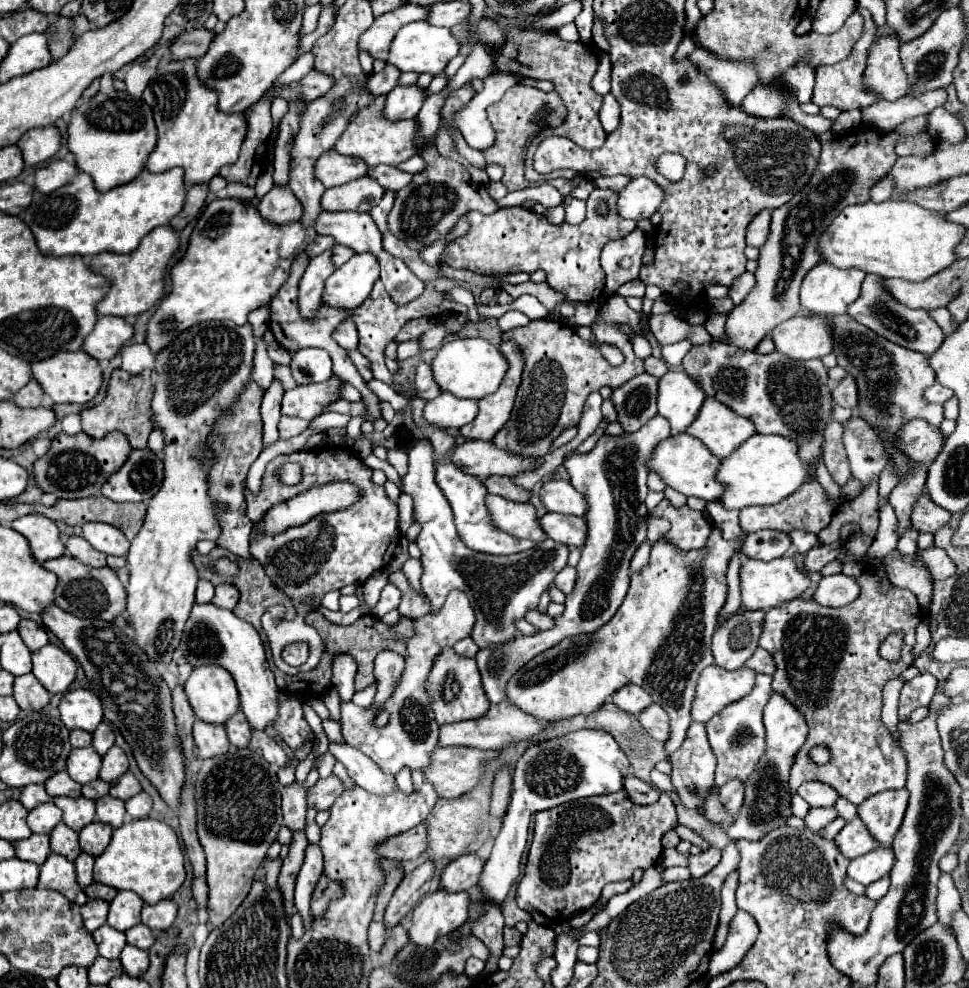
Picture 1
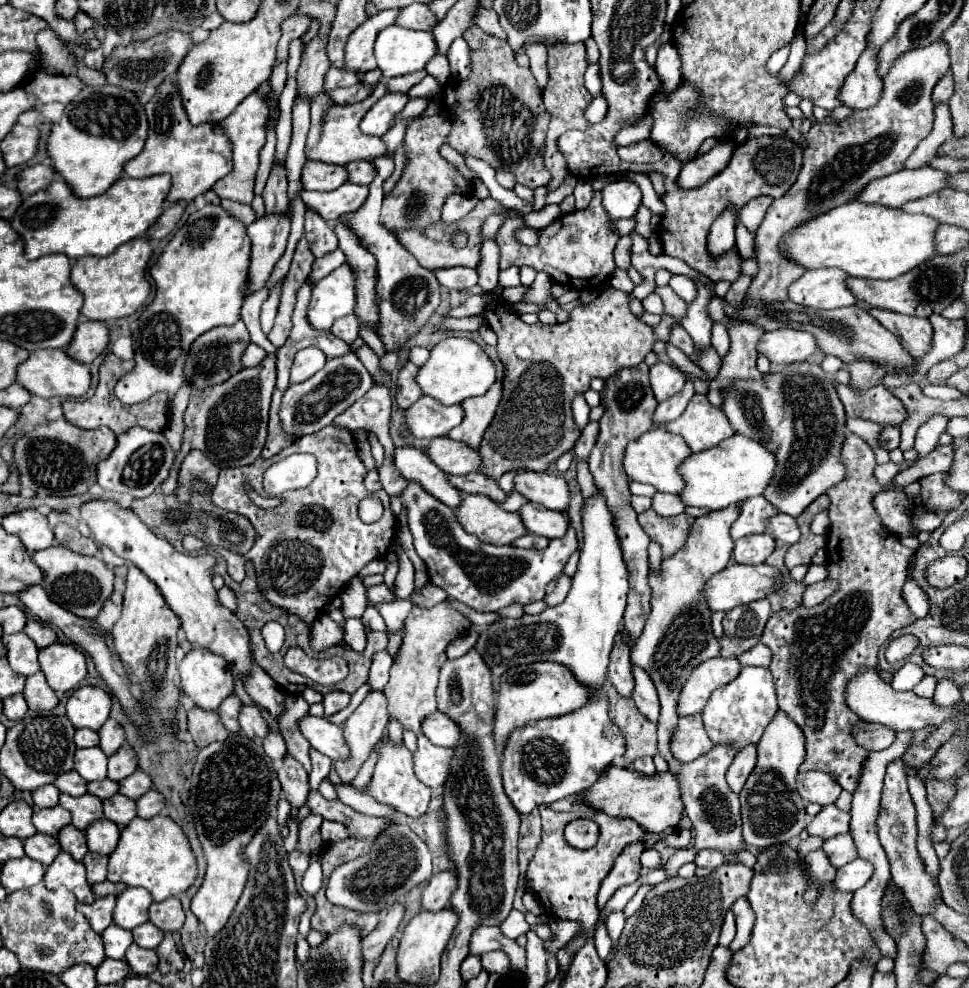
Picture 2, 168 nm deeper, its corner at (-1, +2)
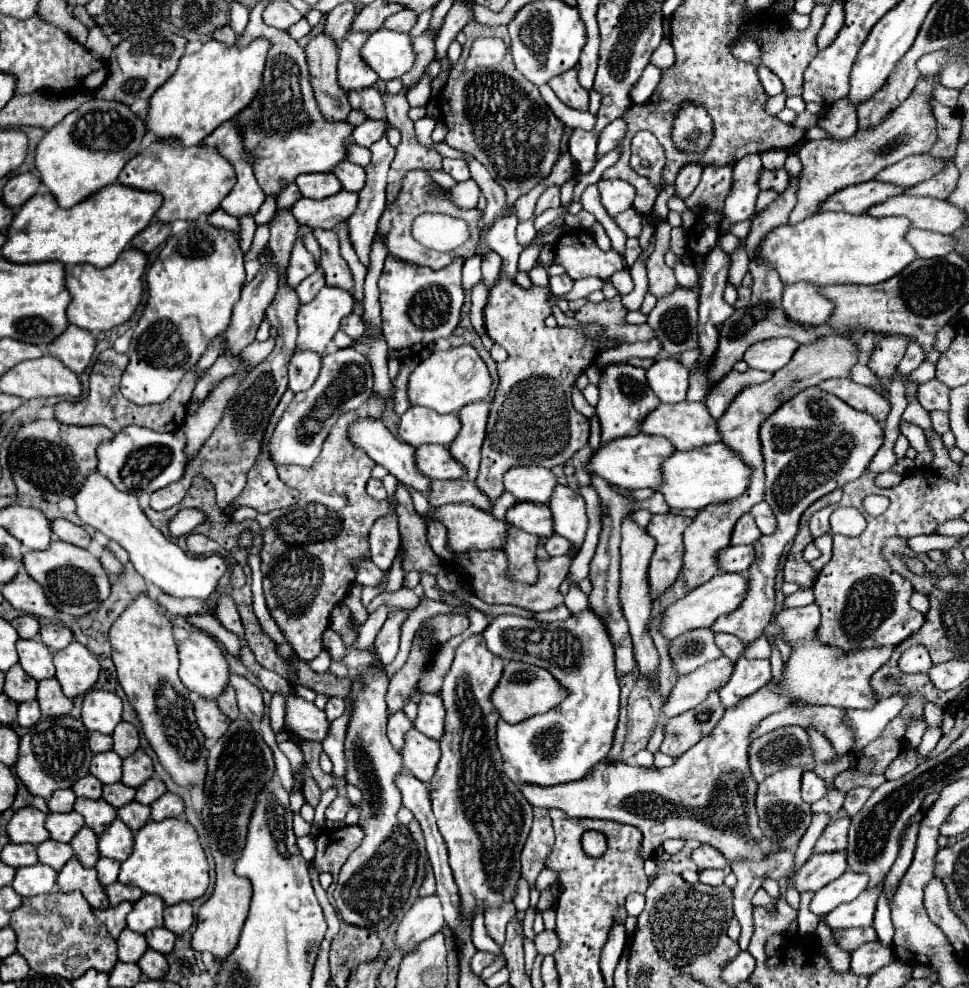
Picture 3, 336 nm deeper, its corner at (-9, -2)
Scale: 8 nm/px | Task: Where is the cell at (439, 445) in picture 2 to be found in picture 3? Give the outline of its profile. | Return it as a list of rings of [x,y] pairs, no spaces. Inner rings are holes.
[[[425,444],[425,446],[417,448],[415,458],[417,458],[417,468],[433,480],[437,480],[437,478],[453,480],[453,478],[463,478],[467,474],[467,470],[451,456],[447,446]]]

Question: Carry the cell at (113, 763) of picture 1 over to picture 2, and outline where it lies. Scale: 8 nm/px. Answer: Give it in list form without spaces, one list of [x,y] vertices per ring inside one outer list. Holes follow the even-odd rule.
[[[123,744],[115,754],[109,756],[109,778],[121,782],[137,770],[137,754],[129,744]]]

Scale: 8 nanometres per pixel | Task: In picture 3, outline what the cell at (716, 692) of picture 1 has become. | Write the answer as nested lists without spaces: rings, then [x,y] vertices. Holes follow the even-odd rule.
[[[721,656],[713,662],[703,664],[695,672],[681,676],[669,696],[669,702],[663,706],[663,714],[667,718],[679,716],[691,708],[697,708],[711,692],[723,688],[727,680],[731,680],[735,664],[727,660],[727,656]]]

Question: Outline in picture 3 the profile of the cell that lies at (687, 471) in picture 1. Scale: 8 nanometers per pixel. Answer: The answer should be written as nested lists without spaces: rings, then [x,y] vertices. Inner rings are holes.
[[[635,434],[611,440],[609,444],[601,444],[597,452],[587,462],[587,472],[595,472],[601,478],[605,478],[609,484],[617,484],[623,488],[659,488],[661,480],[661,464],[667,456],[671,456],[671,442],[663,436],[651,436],[651,434]]]

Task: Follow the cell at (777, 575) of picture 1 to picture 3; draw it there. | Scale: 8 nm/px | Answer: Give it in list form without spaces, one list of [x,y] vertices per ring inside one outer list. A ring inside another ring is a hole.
[[[719,572],[717,576],[713,576],[709,582],[705,582],[703,586],[695,588],[693,592],[689,592],[685,598],[677,600],[675,604],[667,606],[665,610],[665,618],[661,624],[661,632],[667,640],[677,638],[679,634],[683,634],[685,630],[693,630],[693,628],[705,628],[711,626],[719,616],[723,614],[731,614],[735,612],[741,602],[747,596],[747,588],[749,588],[749,580],[743,574],[735,574],[735,572]]]

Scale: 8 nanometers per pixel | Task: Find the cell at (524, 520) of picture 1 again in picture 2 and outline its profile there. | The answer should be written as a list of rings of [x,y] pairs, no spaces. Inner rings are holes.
[[[463,496],[459,508],[455,510],[457,522],[465,532],[477,536],[487,544],[511,544],[519,536],[527,534],[527,528],[519,520],[519,514],[499,508],[487,496]]]

